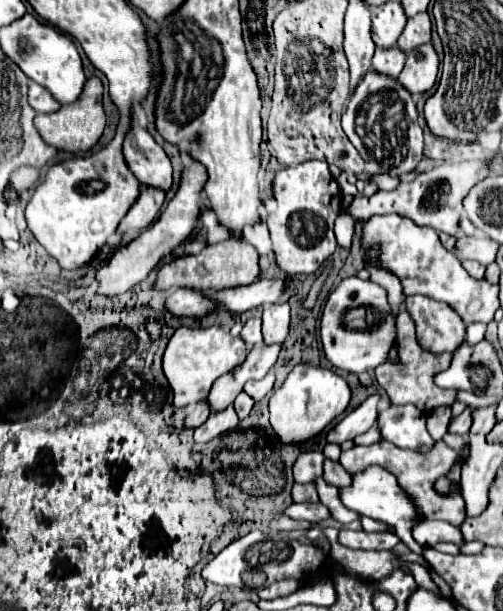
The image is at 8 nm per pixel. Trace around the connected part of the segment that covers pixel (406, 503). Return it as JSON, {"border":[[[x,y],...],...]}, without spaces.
{"border":[[[371,465],[359,473],[355,473],[351,477],[351,485],[347,489],[339,489],[339,499],[343,501],[343,505],[355,513],[361,513],[361,515],[367,515],[375,521],[381,521],[381,523],[387,523],[387,525],[393,525],[397,529],[397,537],[417,555],[423,557],[423,553],[419,551],[421,547],[415,543],[415,539],[411,537],[411,527],[419,521],[419,515],[417,515],[417,509],[415,505],[407,499],[407,495],[403,493],[403,489],[399,489],[397,481],[395,481],[395,475],[389,473],[387,469],[379,467],[379,465]]]}

